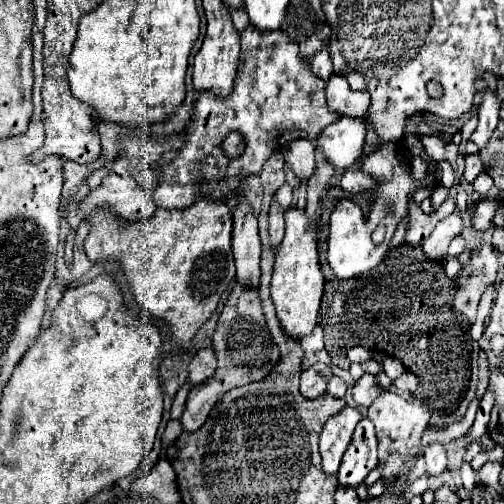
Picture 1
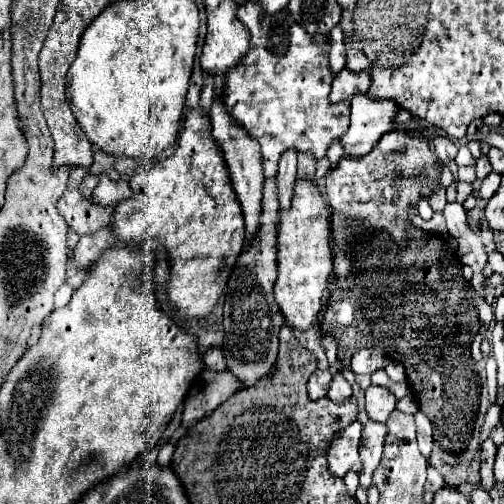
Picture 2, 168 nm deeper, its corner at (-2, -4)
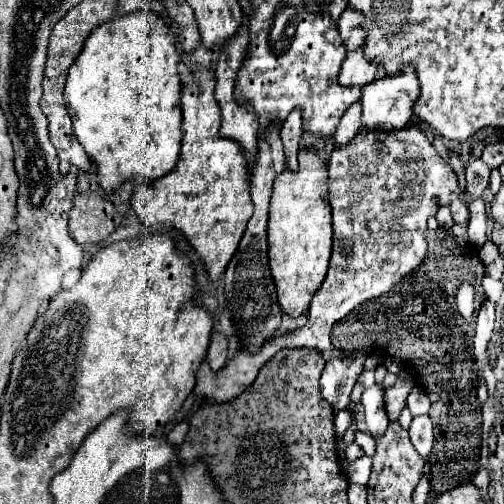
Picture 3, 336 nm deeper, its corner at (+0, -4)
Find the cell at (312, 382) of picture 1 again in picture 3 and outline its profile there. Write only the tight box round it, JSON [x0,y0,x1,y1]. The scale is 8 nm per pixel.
[319,356,365,408]

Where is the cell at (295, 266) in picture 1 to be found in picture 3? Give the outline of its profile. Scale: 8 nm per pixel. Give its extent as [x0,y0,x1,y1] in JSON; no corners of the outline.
[269,150,331,318]

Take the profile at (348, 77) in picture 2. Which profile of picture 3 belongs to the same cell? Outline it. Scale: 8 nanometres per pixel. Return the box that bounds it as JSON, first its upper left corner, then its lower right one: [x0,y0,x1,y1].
[339,52,385,86]

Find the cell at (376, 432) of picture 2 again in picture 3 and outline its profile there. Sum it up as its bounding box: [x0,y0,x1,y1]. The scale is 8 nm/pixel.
[361,386,389,440]

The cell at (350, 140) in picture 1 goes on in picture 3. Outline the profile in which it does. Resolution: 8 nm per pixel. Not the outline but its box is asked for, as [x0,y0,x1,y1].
[361,68,419,132]

